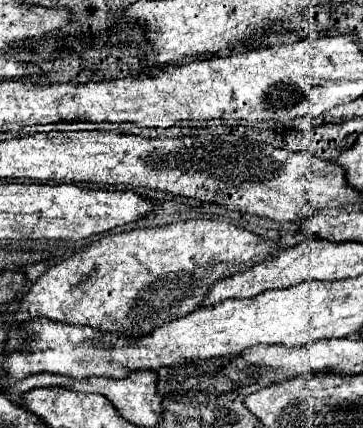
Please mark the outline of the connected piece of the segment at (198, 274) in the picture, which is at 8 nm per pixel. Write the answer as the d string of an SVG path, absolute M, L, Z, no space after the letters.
M191 219L161 227L137 227L133 231L107 235L97 243L77 251L71 259L49 267L49 271L41 275L19 301L15 317L17 321L27 321L29 317L49 317L61 323L89 325L107 333L119 331L127 337L143 337L155 327L199 309L215 281L247 271L261 261L273 259L279 251L281 247L271 239L213 219Z

